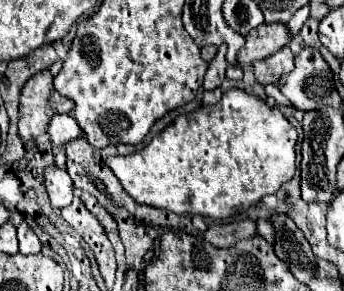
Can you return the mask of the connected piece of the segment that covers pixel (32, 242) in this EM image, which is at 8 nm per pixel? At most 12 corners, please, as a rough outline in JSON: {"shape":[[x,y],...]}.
{"shape":[[27,222],[17,226],[19,252],[39,254],[41,242]]}

